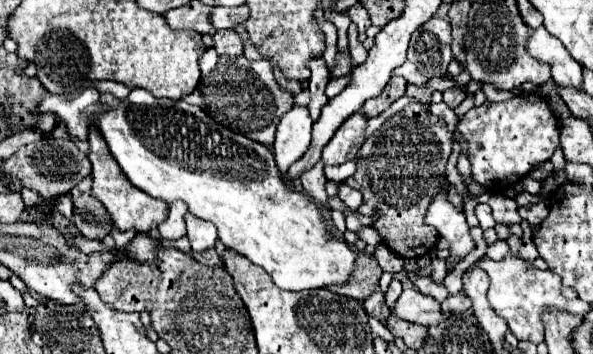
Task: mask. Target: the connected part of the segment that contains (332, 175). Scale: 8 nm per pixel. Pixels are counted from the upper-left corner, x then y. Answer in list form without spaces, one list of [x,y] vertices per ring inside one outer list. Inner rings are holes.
[[[354,158],[339,166],[325,166],[324,175],[327,180],[340,183],[352,176],[355,173],[355,170],[356,160]]]

